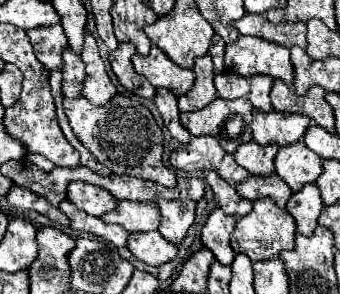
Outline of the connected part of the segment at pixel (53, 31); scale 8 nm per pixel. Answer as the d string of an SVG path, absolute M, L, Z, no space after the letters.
M60 23L28 29L26 35L30 37L30 43L34 47L38 61L48 71L62 69L62 49L64 49L64 45L68 45L68 41L66 41L66 35L64 35Z

